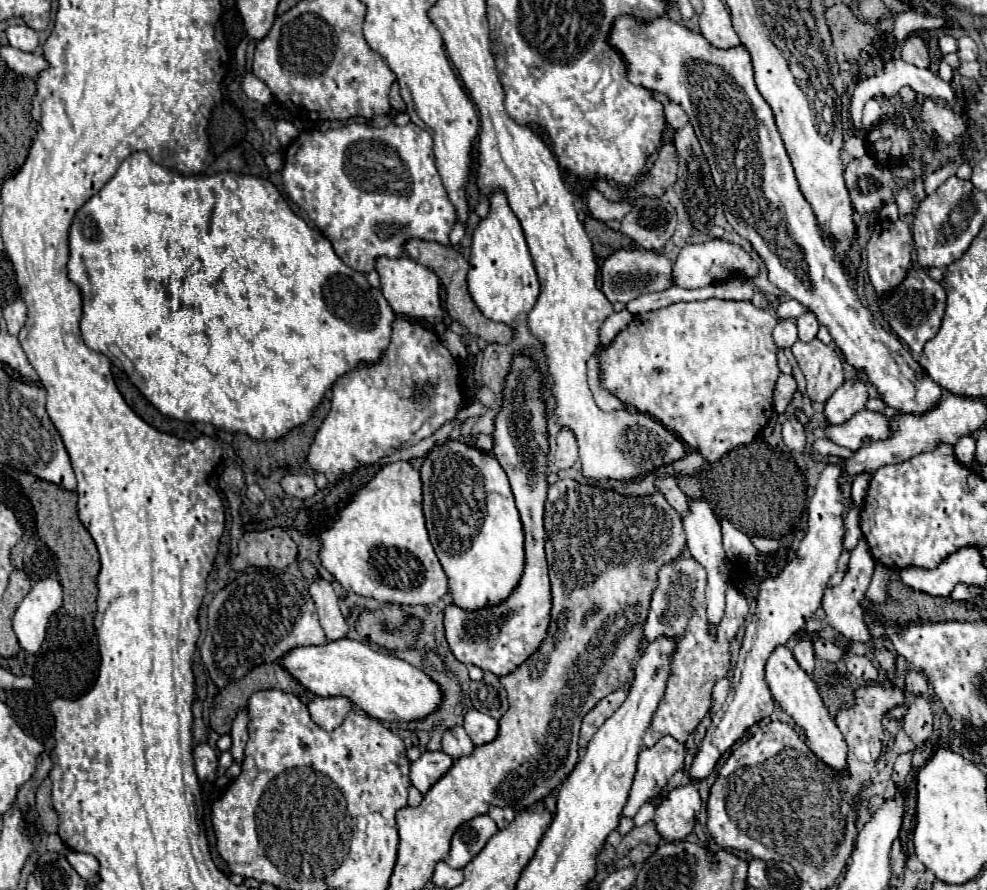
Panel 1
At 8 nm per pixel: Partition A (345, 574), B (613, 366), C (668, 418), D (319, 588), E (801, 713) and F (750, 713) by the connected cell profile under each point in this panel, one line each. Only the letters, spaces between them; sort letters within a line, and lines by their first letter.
A
B C
D
E
F

